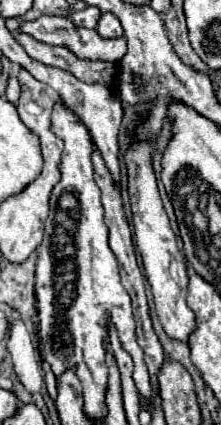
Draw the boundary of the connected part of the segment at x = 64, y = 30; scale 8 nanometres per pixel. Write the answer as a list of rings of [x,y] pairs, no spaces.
[[[41,16],[35,22],[21,22],[21,30],[39,42],[65,46],[81,60],[119,62],[127,52],[127,42],[123,36],[105,40],[97,30],[77,28],[63,16]]]

